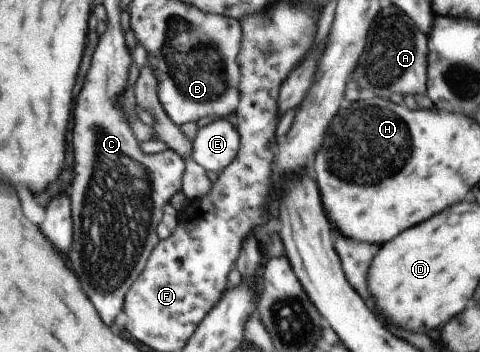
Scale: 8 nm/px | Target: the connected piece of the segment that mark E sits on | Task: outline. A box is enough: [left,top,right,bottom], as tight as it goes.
[193,118,240,174]

